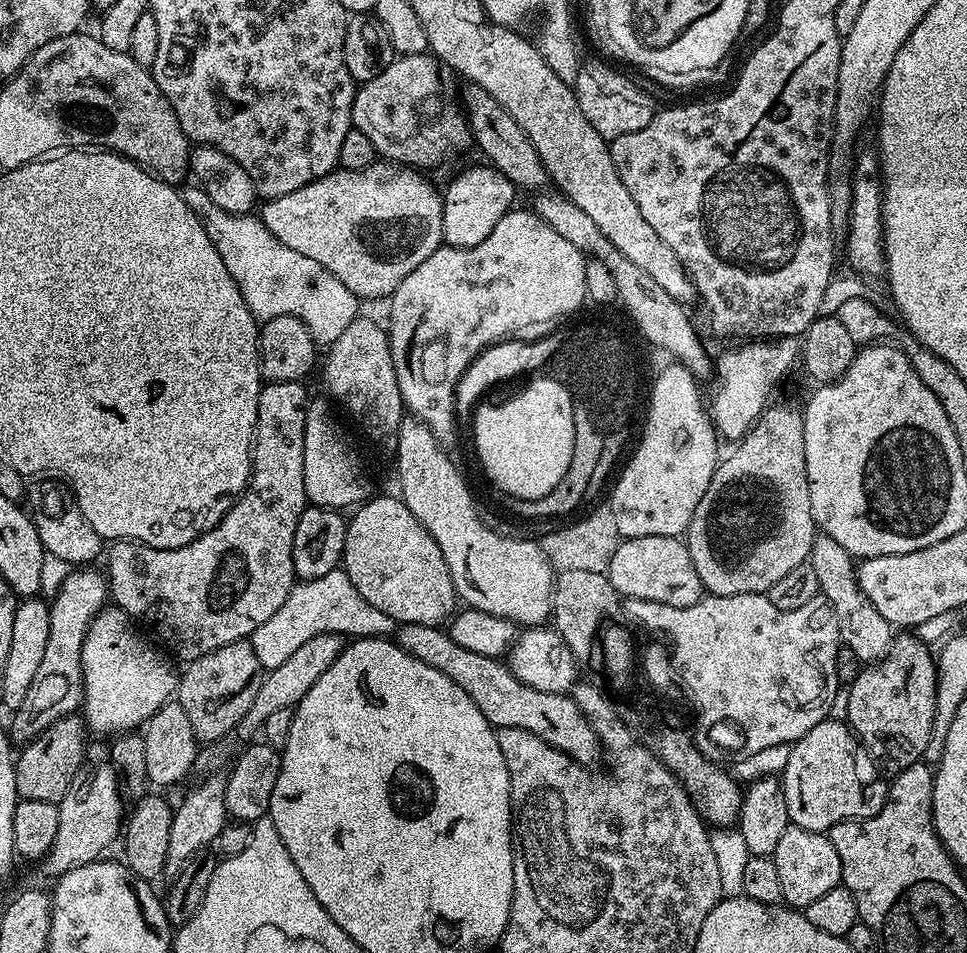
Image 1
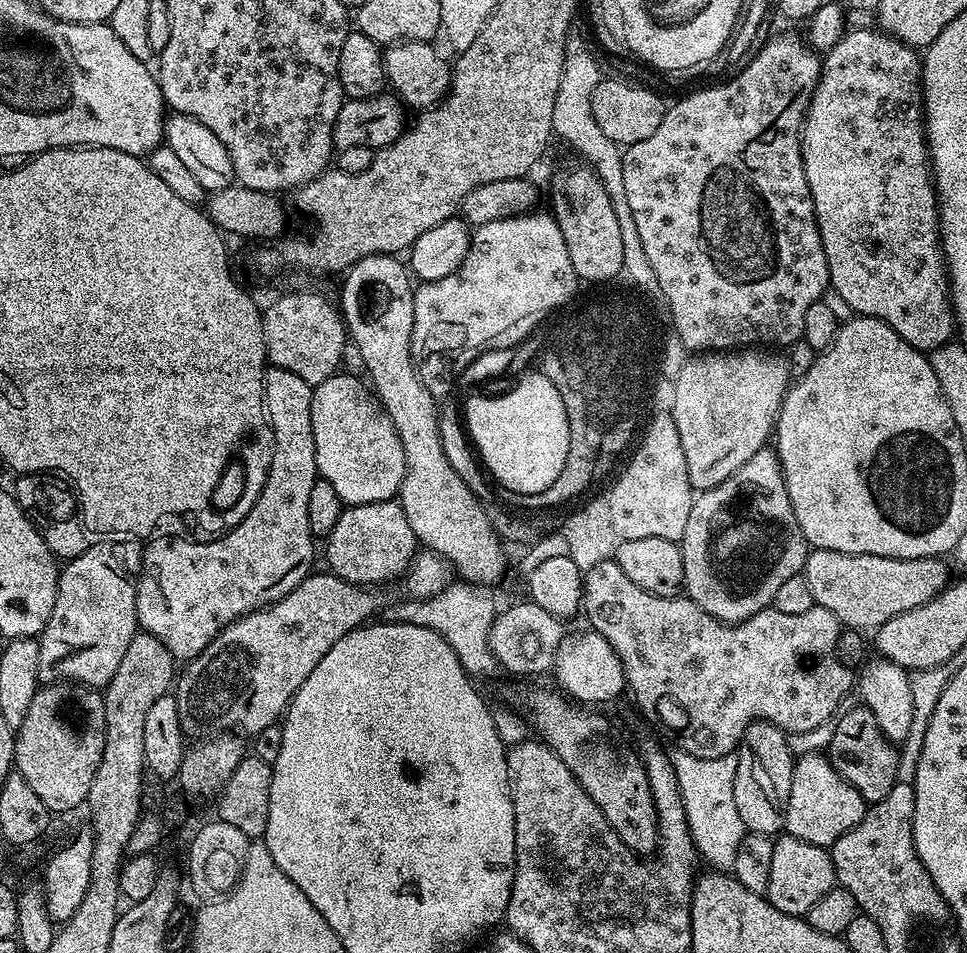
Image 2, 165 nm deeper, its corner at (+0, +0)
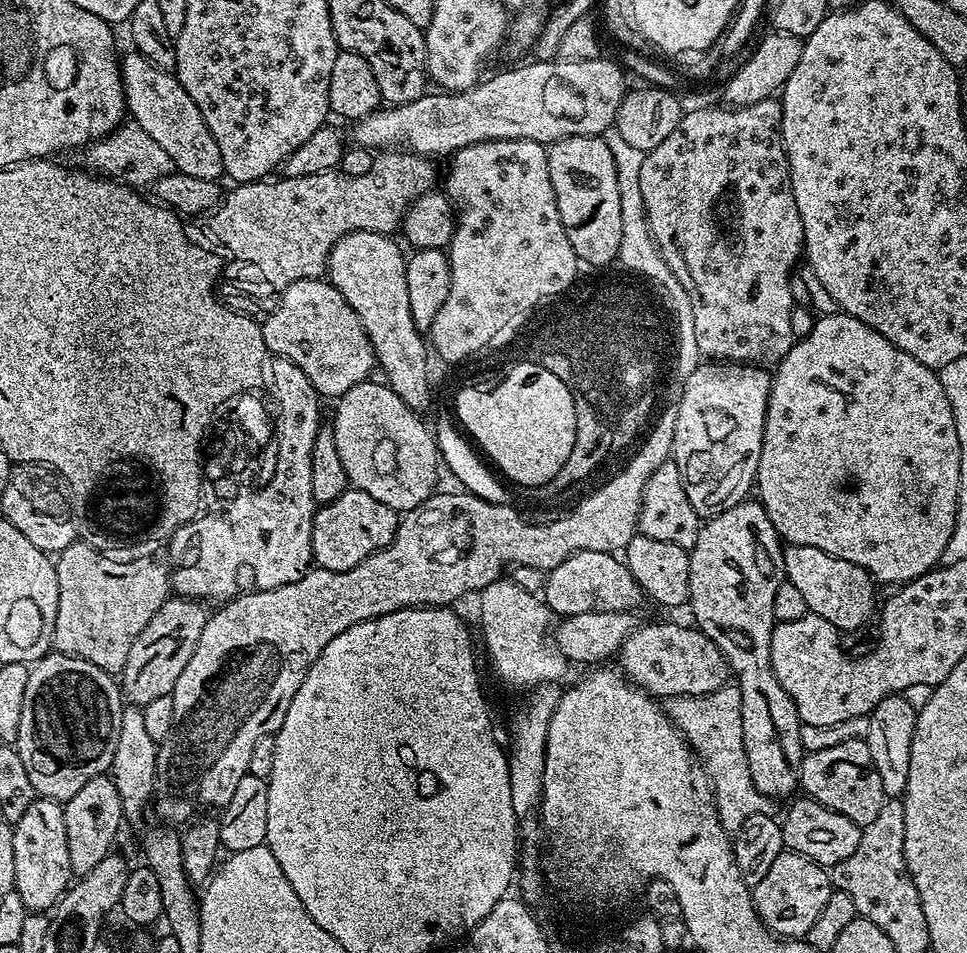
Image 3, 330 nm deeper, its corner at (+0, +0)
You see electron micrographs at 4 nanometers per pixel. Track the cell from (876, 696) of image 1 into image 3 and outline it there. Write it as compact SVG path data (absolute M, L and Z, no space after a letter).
M864 738L807 753L800 764L798 788L805 797L817 800L822 806L861 826L874 822L886 799L882 790L882 777L874 766L874 758L870 758L868 741Z

